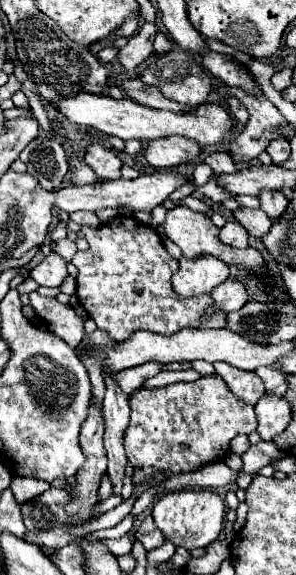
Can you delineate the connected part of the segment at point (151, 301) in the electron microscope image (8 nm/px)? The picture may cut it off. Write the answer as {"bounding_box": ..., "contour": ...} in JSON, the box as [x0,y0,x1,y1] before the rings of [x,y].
{"bounding_box":[73,218,227,342],"contour":[[[113,218],[109,224],[101,228],[81,226],[89,242],[89,250],[77,252],[73,264],[77,266],[77,298],[79,304],[87,310],[89,318],[95,320],[99,330],[105,330],[111,340],[121,342],[129,338],[137,330],[149,330],[159,334],[173,334],[181,328],[225,328],[227,314],[215,308],[211,294],[199,294],[195,298],[177,296],[171,286],[171,276],[177,272],[179,264],[165,250],[159,234],[149,226],[133,220],[133,218]]]}

